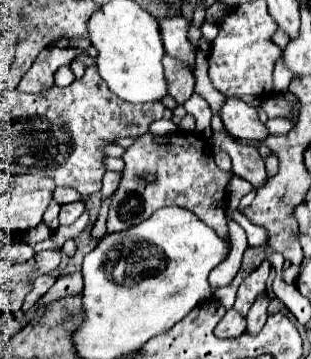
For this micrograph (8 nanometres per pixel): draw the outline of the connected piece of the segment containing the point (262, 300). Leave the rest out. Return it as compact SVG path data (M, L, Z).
M261 293L257 297L247 314L247 333L259 333L263 329L263 325L265 325L268 318L267 308L269 302L270 299L267 297L267 293Z

